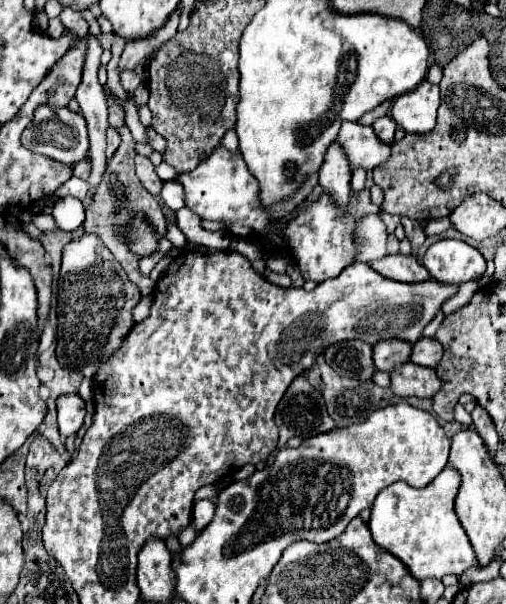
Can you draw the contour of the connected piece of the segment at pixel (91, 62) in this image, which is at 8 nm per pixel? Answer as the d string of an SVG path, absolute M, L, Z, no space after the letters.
M89 34L87 36L87 54L85 54L85 66L83 66L83 80L77 88L77 94L75 94L75 100L79 102L81 106L81 114L83 118L87 120L87 128L89 128L89 144L91 144L91 150L89 150L89 158L91 158L91 176L89 176L89 188L95 188L99 182L101 182L101 176L105 172L105 166L107 166L107 158L105 158L105 132L109 128L109 120L107 120L107 100L105 100L105 94L103 94L103 86L99 84L97 80L97 68L101 64L101 42L97 36Z

